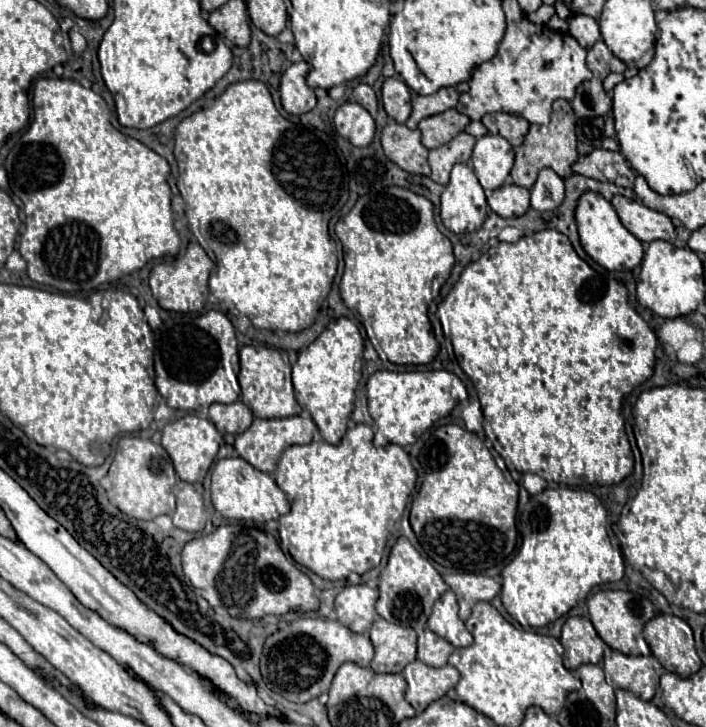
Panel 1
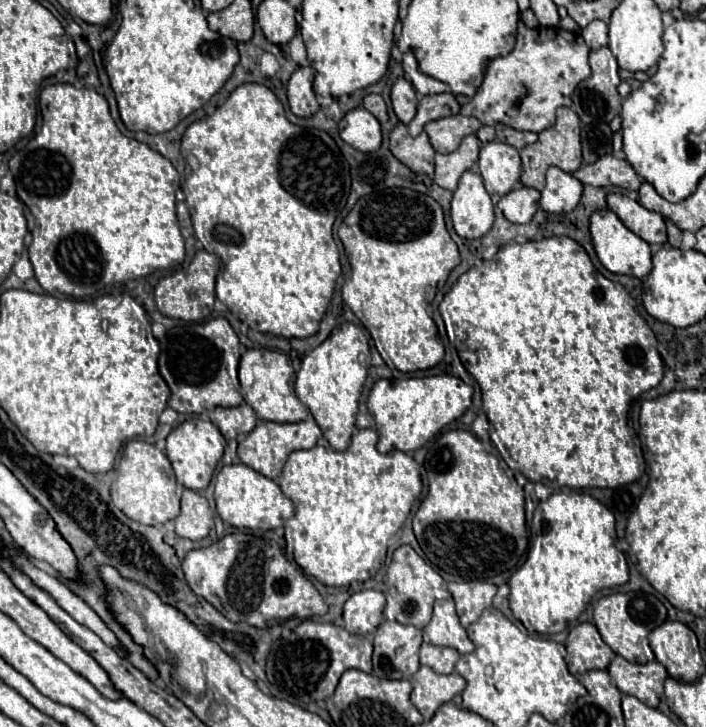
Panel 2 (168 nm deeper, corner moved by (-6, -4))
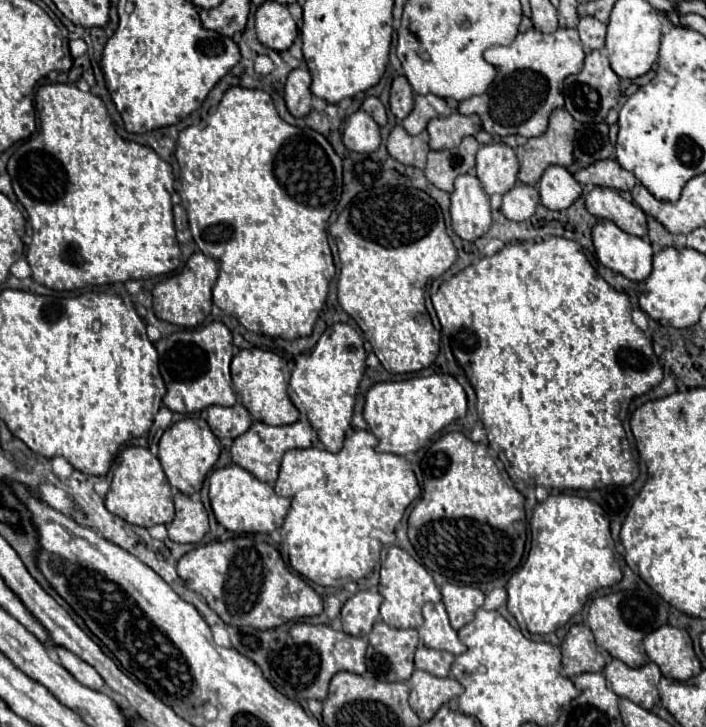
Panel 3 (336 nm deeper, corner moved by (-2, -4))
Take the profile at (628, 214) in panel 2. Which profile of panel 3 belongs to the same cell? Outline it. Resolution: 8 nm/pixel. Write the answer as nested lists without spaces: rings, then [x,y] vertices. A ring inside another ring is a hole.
[[[593,187],[585,193],[587,209],[601,219],[611,219],[619,223],[623,231],[639,237],[647,237],[647,217],[645,213],[631,201],[625,201],[619,191],[609,187]]]

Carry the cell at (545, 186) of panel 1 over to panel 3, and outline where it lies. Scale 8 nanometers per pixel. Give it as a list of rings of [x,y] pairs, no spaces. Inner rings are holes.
[[[551,165],[545,169],[539,181],[539,197],[541,203],[551,211],[569,209],[583,195],[583,185],[573,179],[573,175],[559,165]]]

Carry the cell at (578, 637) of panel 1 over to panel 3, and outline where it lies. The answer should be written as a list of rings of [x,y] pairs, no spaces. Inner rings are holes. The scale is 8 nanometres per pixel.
[[[573,625],[561,643],[561,675],[573,677],[585,671],[603,671],[605,659],[587,625]]]

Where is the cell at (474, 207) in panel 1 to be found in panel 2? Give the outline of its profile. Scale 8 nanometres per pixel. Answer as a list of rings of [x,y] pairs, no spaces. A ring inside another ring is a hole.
[[[465,171],[451,199],[451,221],[459,237],[479,239],[493,225],[493,203],[479,173]]]

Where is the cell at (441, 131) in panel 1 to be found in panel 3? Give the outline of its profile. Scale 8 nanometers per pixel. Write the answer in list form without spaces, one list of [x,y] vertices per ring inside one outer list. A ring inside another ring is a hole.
[[[455,111],[449,117],[431,119],[431,123],[427,125],[427,133],[431,137],[429,147],[435,151],[457,147],[463,137],[475,135],[479,129],[481,129],[481,119],[477,115],[465,117]]]

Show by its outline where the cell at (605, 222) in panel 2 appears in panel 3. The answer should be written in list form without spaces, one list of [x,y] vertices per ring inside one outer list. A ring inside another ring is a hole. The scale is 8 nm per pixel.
[[[599,219],[593,227],[593,245],[601,265],[631,281],[643,281],[649,277],[653,249],[645,239],[621,231],[609,219]]]

